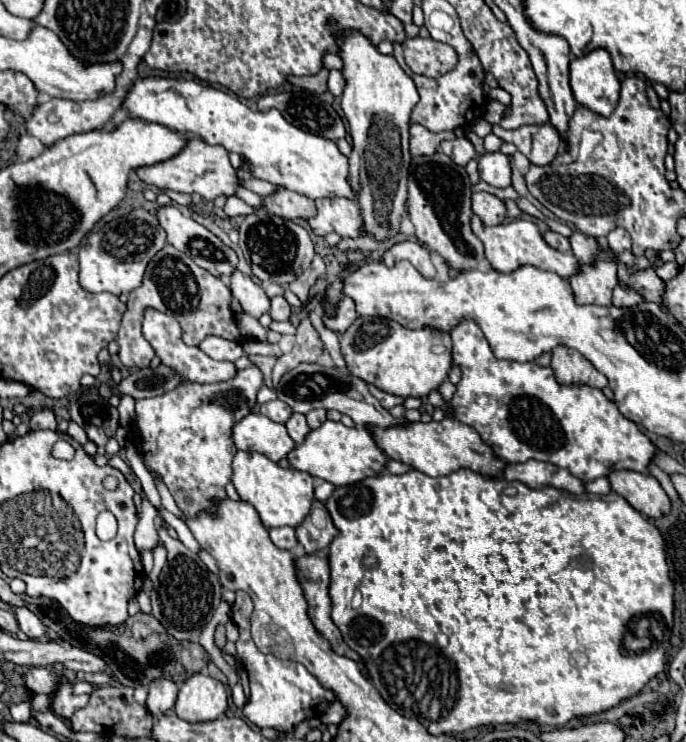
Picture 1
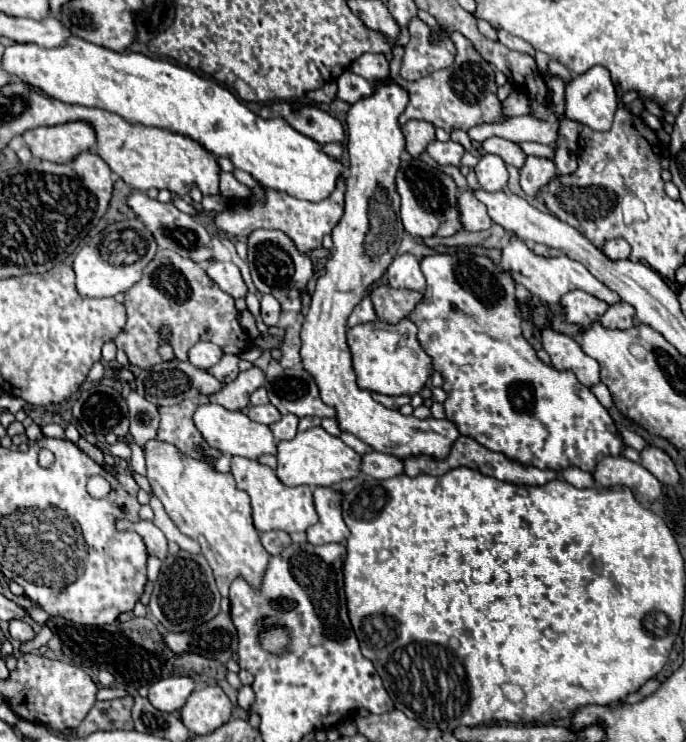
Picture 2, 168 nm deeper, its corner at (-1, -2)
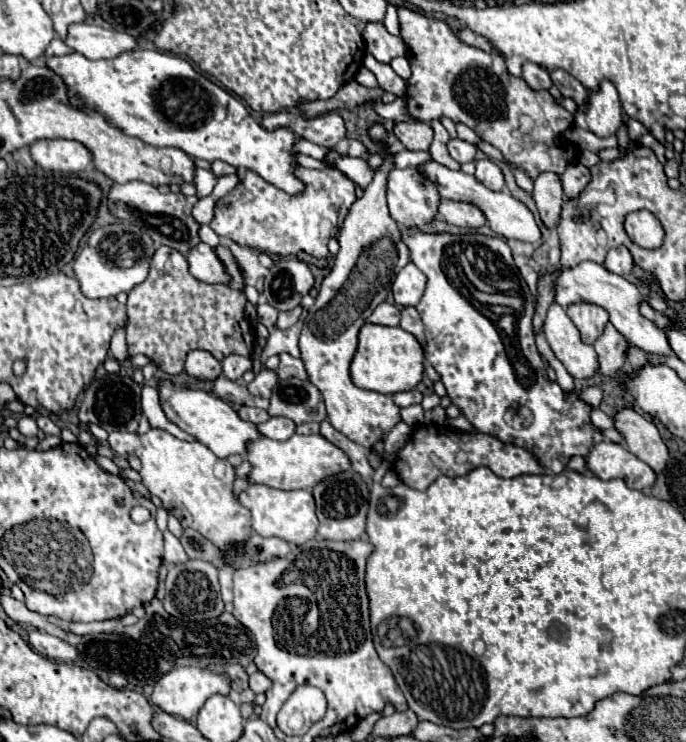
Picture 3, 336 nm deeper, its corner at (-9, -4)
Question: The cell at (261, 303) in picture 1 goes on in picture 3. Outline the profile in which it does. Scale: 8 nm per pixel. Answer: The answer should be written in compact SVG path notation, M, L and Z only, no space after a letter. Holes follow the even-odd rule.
M203 242L199 246L195 246L195 250L191 250L191 254L187 254L187 262L189 262L191 276L199 278L201 282L229 284L229 280L231 280L231 276L225 272L225 266L221 264L221 260L213 252L213 248Z

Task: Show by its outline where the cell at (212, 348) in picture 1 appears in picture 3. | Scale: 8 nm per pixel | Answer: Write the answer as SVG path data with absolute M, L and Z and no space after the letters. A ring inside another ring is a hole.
M193 350L185 358L185 374L195 380L215 380L221 376L221 362L205 350Z

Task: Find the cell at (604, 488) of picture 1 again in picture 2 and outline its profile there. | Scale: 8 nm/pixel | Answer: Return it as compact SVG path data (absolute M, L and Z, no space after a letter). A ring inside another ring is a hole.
M567 468L567 470L563 472L563 478L565 478L569 484L573 484L575 488L593 488L593 486L595 486L593 476L591 476L589 472L579 470L579 468Z

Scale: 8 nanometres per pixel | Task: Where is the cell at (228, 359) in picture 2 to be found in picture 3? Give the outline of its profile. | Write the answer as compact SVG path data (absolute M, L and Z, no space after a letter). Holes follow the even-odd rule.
M231 354L223 360L223 376L227 376L229 380L239 380L247 370L251 370L251 360L245 356L237 356Z

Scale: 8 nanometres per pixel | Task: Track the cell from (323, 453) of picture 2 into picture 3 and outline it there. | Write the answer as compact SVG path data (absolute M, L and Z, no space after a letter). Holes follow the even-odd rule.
M293 434L285 442L277 442L271 438L257 438L247 442L247 462L251 464L251 472L247 474L249 484L265 484L279 490L311 490L317 482L337 472L349 470L349 458L343 450L327 442L323 436L299 436Z

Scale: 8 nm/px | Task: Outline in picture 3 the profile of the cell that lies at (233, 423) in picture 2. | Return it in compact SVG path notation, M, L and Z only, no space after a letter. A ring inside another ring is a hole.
M165 378L165 380L157 382L157 392L159 392L159 400L161 400L161 408L163 408L165 416L173 424L177 424L183 432L193 436L197 442L201 442L203 446L213 450L219 458L227 458L231 454L243 456L247 452L247 442L259 438L255 424L241 420L237 416L237 412L225 400L221 400L205 390L185 388L185 386L179 386Z

